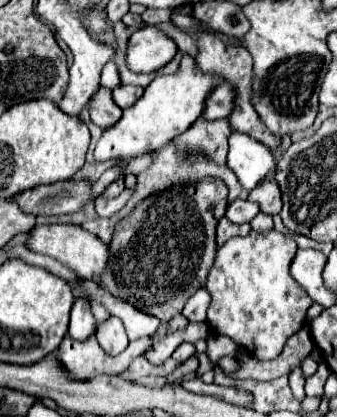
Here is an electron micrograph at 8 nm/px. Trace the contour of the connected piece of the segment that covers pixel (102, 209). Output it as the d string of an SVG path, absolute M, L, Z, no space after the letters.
M123 190L121 196L117 196L117 198L113 198L113 200L97 198L97 200L95 200L95 212L97 212L97 216L109 218L109 216L113 216L115 212L119 212L119 210L125 206L125 202L129 200L131 192L133 192L133 190Z

